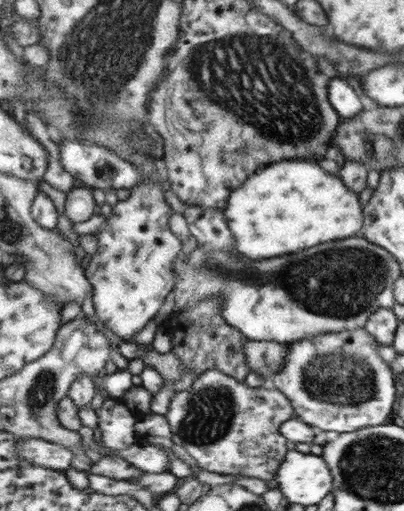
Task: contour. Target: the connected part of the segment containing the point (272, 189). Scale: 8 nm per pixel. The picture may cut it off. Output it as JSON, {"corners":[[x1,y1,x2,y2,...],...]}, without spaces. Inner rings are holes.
{"corners":[[281,161,255,173,251,179,247,179,243,187,233,192,223,213,234,233,237,250,253,260,279,257,279,253,299,253,323,241,327,243,335,239,358,236,364,229,366,219,357,192,351,191,341,177,331,175,323,167,307,161]]}

